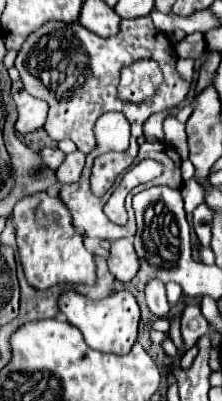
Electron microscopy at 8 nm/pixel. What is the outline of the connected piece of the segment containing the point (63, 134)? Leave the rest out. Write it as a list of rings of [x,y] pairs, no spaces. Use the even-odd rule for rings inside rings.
[[[142,16],[122,20],[120,36],[112,38],[100,38],[94,32],[80,26],[78,22],[48,22],[28,36],[22,50],[18,52],[16,68],[22,74],[24,88],[32,92],[36,98],[42,98],[50,104],[48,120],[44,126],[48,136],[52,140],[70,138],[78,146],[78,150],[90,154],[96,148],[92,128],[104,112],[122,112],[130,122],[132,130],[130,146],[138,146],[136,140],[142,134],[144,120],[154,112],[178,106],[186,98],[188,82],[184,82],[176,72],[176,60],[178,54],[174,50],[174,44],[170,52],[170,36],[156,30],[150,16]],[[138,58],[154,58],[164,74],[164,82],[156,90],[154,98],[144,100],[140,104],[124,103],[118,98],[120,70]]]

